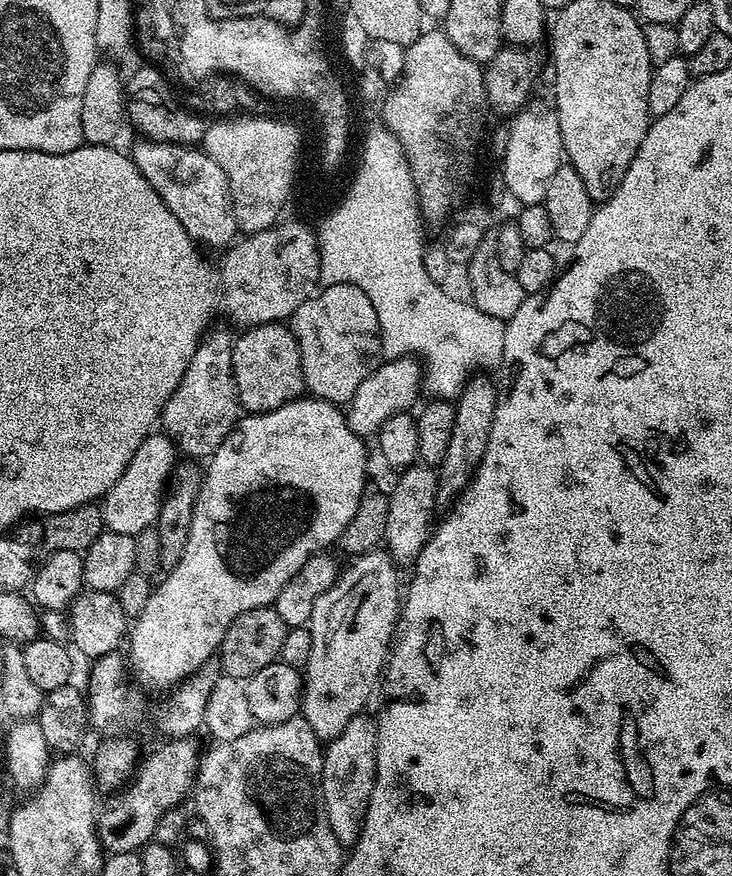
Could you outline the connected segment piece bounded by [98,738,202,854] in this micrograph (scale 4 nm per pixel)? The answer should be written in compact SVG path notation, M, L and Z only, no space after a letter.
M172 738L169 739L167 742L164 742L164 745L161 746L161 748L156 748L153 750L152 753L149 754L148 757L141 759L139 761L138 767L134 773L134 775L131 777L130 783L127 785L126 791L123 793L125 794L124 797L121 798L120 801L117 802L117 804L108 804L99 809L98 812L98 835L100 838L100 847L104 849L105 853L108 854L126 854L127 852L140 852L141 848L145 844L147 844L149 841L153 839L156 835L156 827L158 826L158 821L161 820L162 814L166 814L166 810L170 810L171 808L179 808L181 805L183 805L185 802L184 799L189 799L190 793L195 789L196 786L196 771L200 768L200 757L202 755L202 748L199 748L198 745L196 745L197 741L192 738Z

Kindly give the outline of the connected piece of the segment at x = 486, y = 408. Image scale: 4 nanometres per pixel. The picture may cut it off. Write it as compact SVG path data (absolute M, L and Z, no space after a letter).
M473 374L464 384L464 389L456 397L456 413L454 414L454 434L450 434L450 446L446 446L446 454L438 466L436 474L437 501L455 502L459 500L465 488L472 481L477 466L486 454L486 442L490 438L490 426L494 426L498 388L492 385L488 374Z

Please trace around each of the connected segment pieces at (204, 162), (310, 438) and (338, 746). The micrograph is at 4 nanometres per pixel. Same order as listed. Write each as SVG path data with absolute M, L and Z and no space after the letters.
M147 138L137 141L130 148L133 162L149 186L160 195L162 202L170 206L174 218L182 222L186 234L190 234L201 245L231 245L237 239L238 225L236 215L232 213L232 191L228 188L228 179L222 166L218 166L218 162L207 156L200 146L159 144L157 140Z
M301 398L292 400L289 404L278 406L278 410L269 412L253 412L241 415L240 419L230 430L225 438L224 445L220 447L207 461L208 477L198 484L196 494L196 507L192 510L192 525L188 531L186 550L182 550L182 558L178 558L176 565L167 573L168 576L161 584L157 583L150 594L150 602L146 602L146 610L135 617L130 628L130 643L127 645L127 655L130 657L130 668L134 673L134 680L141 689L149 688L152 692L164 692L175 689L184 683L189 676L193 676L207 660L217 655L220 644L227 628L231 626L236 618L244 611L254 610L256 607L275 605L278 594L306 566L306 562L312 556L323 553L325 550L337 543L344 535L350 518L360 505L360 499L364 497L368 480L368 452L364 449L365 441L354 434L354 430L348 424L348 417L337 405L328 400L317 400L315 398Z
M361 714L350 718L350 723L338 738L327 741L323 749L324 765L322 766L322 798L326 818L330 822L330 830L334 838L338 838L341 846L356 843L366 818L366 810L370 802L370 794L376 781L376 737L377 721Z

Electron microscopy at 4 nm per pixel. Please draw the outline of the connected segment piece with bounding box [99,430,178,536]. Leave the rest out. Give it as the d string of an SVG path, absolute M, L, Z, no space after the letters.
M156 430L145 438L142 446L134 450L134 458L130 458L130 466L122 470L122 478L118 478L114 486L110 486L110 490L99 505L107 531L137 536L142 534L142 530L155 525L160 518L160 507L164 505L166 495L164 479L171 474L172 467L176 464L176 456L178 457L178 449L170 435Z

